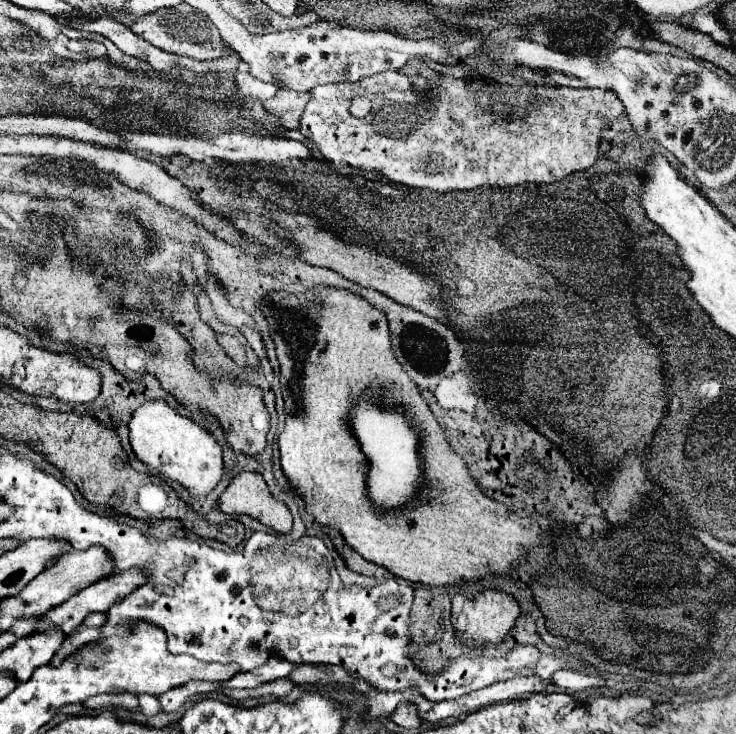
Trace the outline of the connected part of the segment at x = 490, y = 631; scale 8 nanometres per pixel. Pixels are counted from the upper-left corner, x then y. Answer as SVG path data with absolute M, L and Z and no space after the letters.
M490 589L480 593L474 599L468 599L466 595L458 593L452 599L452 627L456 631L456 637L462 639L462 645L482 649L484 645L500 645L510 635L516 619L520 615L520 607L512 595L506 595L502 591Z

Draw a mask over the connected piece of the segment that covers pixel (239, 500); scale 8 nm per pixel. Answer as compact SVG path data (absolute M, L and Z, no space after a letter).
M238 473L220 495L218 509L226 515L250 515L280 535L286 535L292 529L288 507L270 495L258 473Z

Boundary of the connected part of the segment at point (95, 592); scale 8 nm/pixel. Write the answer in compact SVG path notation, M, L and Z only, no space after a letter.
M130 569L128 573L122 573L122 575L116 575L116 577L106 577L106 579L100 579L98 583L92 583L90 587L82 589L80 593L72 595L68 601L64 601L62 605L58 605L56 609L50 609L34 627L32 633L44 633L46 629L50 627L58 627L64 635L70 635L82 621L86 615L94 613L94 611L108 611L110 605L114 605L116 601L120 601L120 597L126 597L132 589L136 589L136 585L142 585L144 583L144 573L140 573L140 569Z

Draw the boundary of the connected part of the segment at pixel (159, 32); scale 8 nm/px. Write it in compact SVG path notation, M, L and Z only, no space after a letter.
M180 3L178 7L166 7L166 9L158 9L154 13L148 13L136 21L130 23L130 29L144 37L146 41L150 41L152 45L170 51L170 53L180 53L180 55L190 55L194 59L216 59L222 57L226 47L220 41L220 33L218 29L208 21L208 17L204 17L204 13L196 11L194 7L190 7L188 3Z

